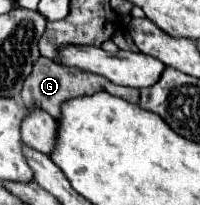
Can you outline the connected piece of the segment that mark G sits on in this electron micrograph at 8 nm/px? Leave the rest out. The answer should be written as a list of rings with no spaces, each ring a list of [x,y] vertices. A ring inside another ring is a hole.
[[[38,58],[38,62],[34,64],[34,70],[32,74],[24,80],[24,88],[20,92],[20,98],[24,102],[26,108],[42,108],[46,112],[50,112],[50,116],[54,116],[54,120],[58,120],[60,116],[60,108],[66,100],[72,100],[72,98],[78,98],[78,96],[90,96],[94,92],[108,92],[112,96],[118,96],[118,98],[124,98],[132,104],[138,104],[140,100],[140,92],[136,92],[134,88],[126,88],[126,86],[116,86],[112,84],[110,80],[98,76],[98,74],[92,74],[92,72],[82,72],[80,68],[66,68],[66,66],[60,66],[48,58]]]

